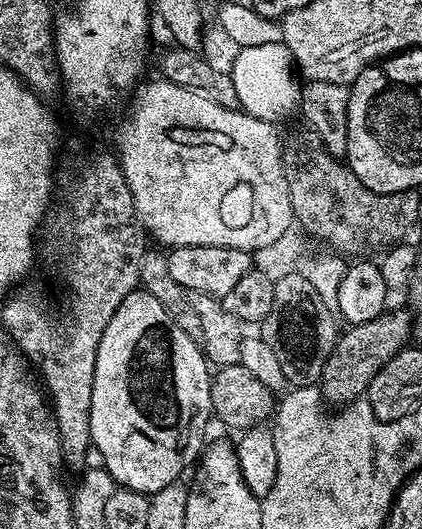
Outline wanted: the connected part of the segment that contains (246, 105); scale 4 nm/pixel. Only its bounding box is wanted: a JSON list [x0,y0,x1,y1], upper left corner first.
[230,44,302,124]

